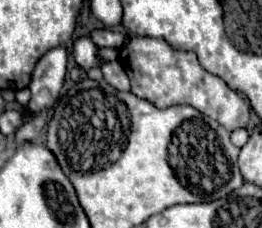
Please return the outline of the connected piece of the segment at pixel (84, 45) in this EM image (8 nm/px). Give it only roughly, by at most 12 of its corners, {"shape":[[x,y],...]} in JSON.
{"shape":[[89,37],[73,43],[73,59],[85,71],[99,65]]}

